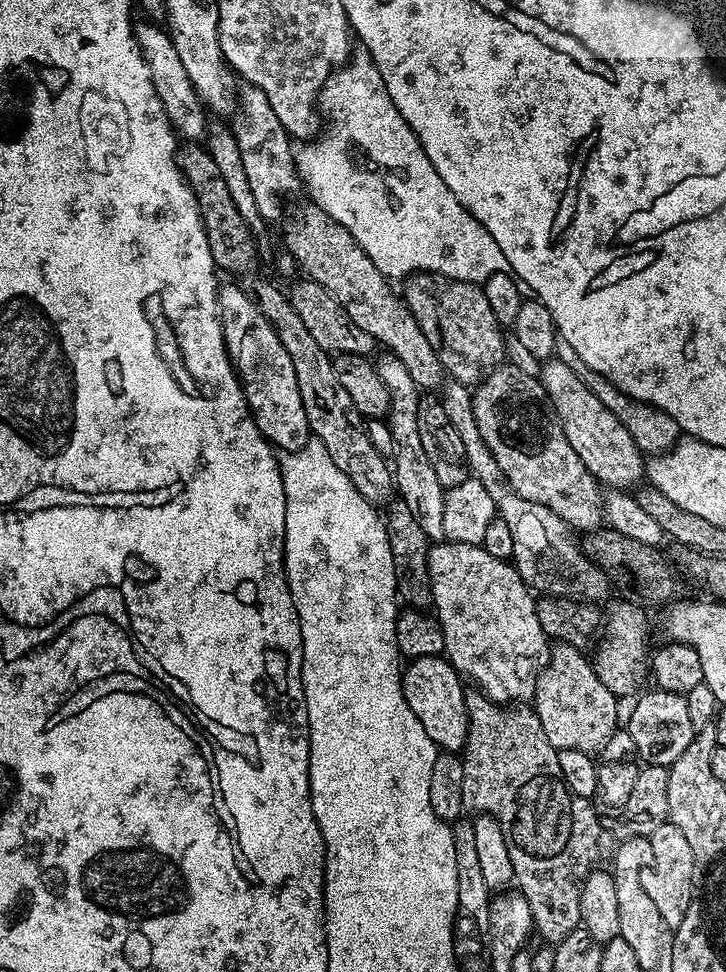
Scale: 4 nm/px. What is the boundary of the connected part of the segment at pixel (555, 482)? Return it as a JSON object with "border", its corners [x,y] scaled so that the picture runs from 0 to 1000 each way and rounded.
{"border":[[[704,377],[685,379],[654,400],[650,421],[669,459],[719,512],[777,528],[784,541],[799,539],[802,547],[833,538],[828,499],[807,484],[791,459],[780,455],[771,433],[752,415],[748,396],[737,388],[712,383]]]}

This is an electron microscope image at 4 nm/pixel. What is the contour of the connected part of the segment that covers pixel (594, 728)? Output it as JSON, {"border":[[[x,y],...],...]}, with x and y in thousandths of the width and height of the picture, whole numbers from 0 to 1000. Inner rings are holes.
{"border":[[[777,662],[759,668],[755,684],[744,692],[736,717],[736,736],[758,767],[769,772],[796,772],[821,776],[851,751],[851,717],[825,701],[821,688],[804,677],[806,672]]]}

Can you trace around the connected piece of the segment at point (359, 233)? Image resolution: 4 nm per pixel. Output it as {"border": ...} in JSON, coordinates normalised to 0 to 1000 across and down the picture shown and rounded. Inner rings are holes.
{"border":[[[506,57],[493,58],[483,63],[479,69],[453,78],[450,86],[444,92],[444,111],[445,114],[446,111],[452,114],[452,119],[457,122],[457,133],[453,134],[442,148],[431,147],[428,150],[415,151],[419,153],[415,156],[412,153],[410,156],[412,178],[423,199],[430,200],[430,206],[437,210],[434,213],[453,221],[460,228],[468,229],[486,242],[488,249],[508,262],[511,270],[515,270],[515,274],[529,285],[552,284],[552,286],[561,286],[569,282],[599,282],[614,288],[635,288],[642,292],[661,294],[676,283],[700,280],[701,274],[691,257],[686,257],[686,249],[680,249],[680,245],[675,245],[672,238],[640,216],[636,208],[631,208],[631,204],[625,204],[625,200],[620,200],[620,191],[614,191],[614,187],[609,187],[609,183],[603,183],[603,175],[598,175],[592,163],[587,163],[573,139],[565,134],[562,127],[554,121],[554,117],[548,117],[548,109],[543,109],[543,105],[526,84],[526,76],[519,72],[518,67]]]}

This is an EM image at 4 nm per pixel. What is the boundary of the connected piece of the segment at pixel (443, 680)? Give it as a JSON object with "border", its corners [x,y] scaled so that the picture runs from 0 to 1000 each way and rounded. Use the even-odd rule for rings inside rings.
{"border":[[[610,674],[566,680],[555,688],[556,717],[570,730],[570,739],[581,743],[581,751],[592,755],[602,771],[632,775],[645,761],[645,727],[636,697]]]}

